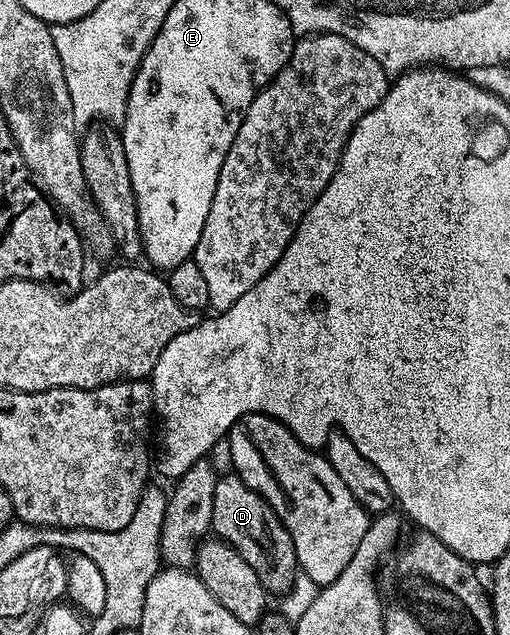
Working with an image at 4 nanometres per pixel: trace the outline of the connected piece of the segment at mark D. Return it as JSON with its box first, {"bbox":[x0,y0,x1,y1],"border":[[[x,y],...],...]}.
{"bbox":[211,475,298,594],"border":[[[221,475],[214,486],[214,514],[211,531],[242,554],[245,562],[258,574],[258,582],[269,594],[283,594],[292,589],[298,575],[294,542],[278,514],[242,478]]]}

